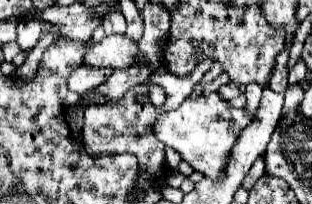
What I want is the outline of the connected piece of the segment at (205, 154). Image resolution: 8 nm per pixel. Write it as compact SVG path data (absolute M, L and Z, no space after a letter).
M211 93L209 97L197 97L197 99L185 99L181 107L175 111L165 113L153 127L159 141L163 141L167 147L175 149L195 171L203 173L209 179L223 179L227 177L227 165L229 155L239 139L241 131L253 121L245 113L245 109L229 107L229 103L219 95Z

